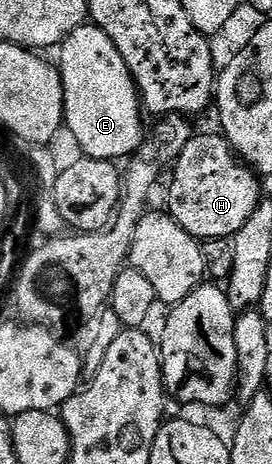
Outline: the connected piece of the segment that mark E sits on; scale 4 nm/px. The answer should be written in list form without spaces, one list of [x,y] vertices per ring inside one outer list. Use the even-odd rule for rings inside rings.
[[[84,23],[82,25],[79,25],[77,28],[75,28],[74,31],[72,31],[72,33],[70,33],[70,35],[68,35],[66,39],[64,39],[61,48],[58,50],[58,53],[59,53],[59,61],[57,60],[57,68],[59,72],[63,74],[63,115],[65,118],[65,129],[66,132],[68,131],[71,132],[72,139],[75,140],[77,144],[79,144],[80,150],[78,152],[82,154],[82,156],[84,157],[92,157],[93,159],[105,159],[106,161],[115,161],[116,159],[120,159],[119,157],[128,156],[127,158],[130,158],[132,155],[135,155],[135,154],[130,155],[130,153],[137,152],[139,149],[139,144],[141,144],[143,141],[143,117],[145,118],[145,113],[144,110],[141,108],[141,98],[139,96],[139,89],[135,85],[135,80],[133,79],[133,75],[129,70],[127,70],[127,64],[125,63],[125,59],[121,59],[121,51],[117,51],[117,47],[113,43],[113,39],[109,39],[109,35],[105,35],[105,31],[99,28],[98,25],[94,23]]]

